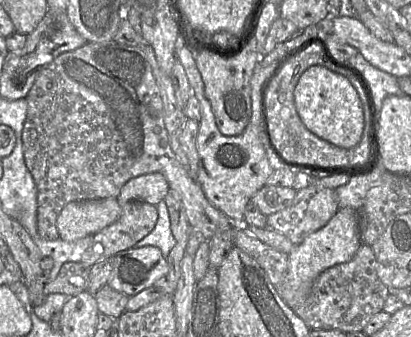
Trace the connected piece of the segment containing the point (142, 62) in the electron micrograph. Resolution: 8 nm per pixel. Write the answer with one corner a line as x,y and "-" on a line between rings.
114,39
104,42
86,43
74,51
65,52
55,58
51,63
43,66
36,74
35,81
29,93
26,96
27,114
21,134
22,147
24,152
24,161
27,169
31,173
37,187
37,230
38,234
45,240
56,240
59,238
56,221
59,213
68,203
74,201
85,201
103,198
117,198
122,187
130,179
140,175
150,173
161,173
167,179
171,189
175,190
181,197
186,211
189,225
191,228
202,233
207,242
213,237
217,230
231,230
232,241
235,246
240,248
246,254
251,256
265,271
271,283
278,286
288,271
288,254
280,252
271,246
261,242
252,236
244,225
234,224
224,213
214,207
206,198
198,182
190,178
185,168
180,164
176,155
171,149
167,130
163,119
163,102
160,96
159,88
153,76
152,68
146,58
144,51
139,46
129,46
116,42

